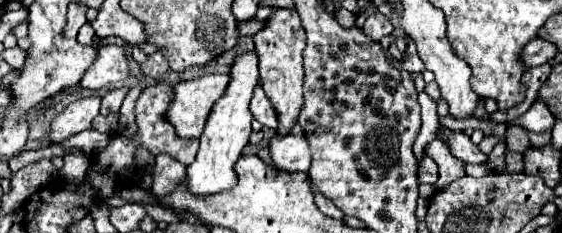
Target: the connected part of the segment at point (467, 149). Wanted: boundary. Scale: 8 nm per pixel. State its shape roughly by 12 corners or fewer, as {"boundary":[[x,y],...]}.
{"boundary":[[440,129],[438,137],[464,163],[486,163],[486,155],[462,131]]}

